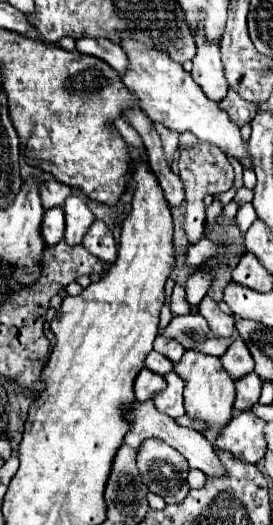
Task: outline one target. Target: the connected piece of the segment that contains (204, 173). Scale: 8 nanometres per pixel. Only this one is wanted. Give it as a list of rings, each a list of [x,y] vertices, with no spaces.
[[[191,134],[179,136],[179,178],[185,188],[185,222],[183,230],[191,244],[197,244],[203,238],[203,198],[207,194],[219,194],[233,186],[233,166],[219,148],[211,148],[211,144],[203,144],[201,140],[195,140]]]

